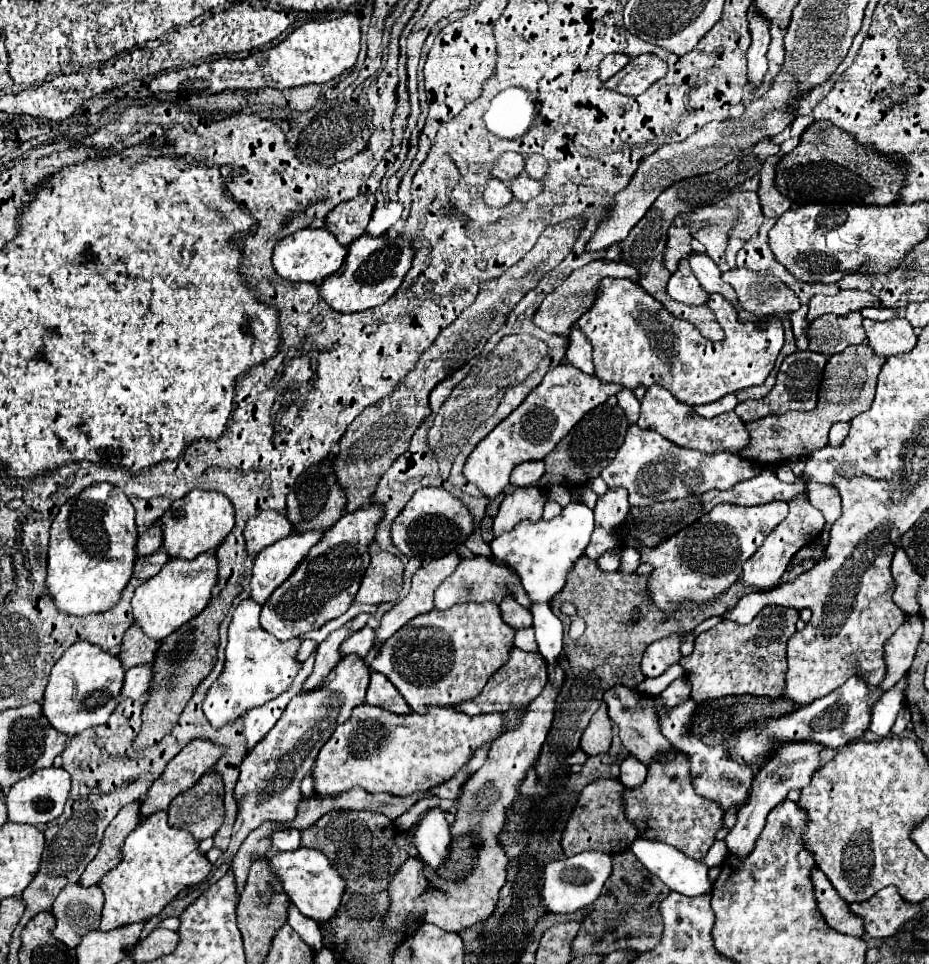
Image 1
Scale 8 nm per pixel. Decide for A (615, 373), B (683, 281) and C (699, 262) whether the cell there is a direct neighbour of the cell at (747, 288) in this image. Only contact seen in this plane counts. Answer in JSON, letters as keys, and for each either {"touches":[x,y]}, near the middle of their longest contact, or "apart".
{"A":{"touches":[766,316]},"B":"apart","C":{"touches":[734,291]}}

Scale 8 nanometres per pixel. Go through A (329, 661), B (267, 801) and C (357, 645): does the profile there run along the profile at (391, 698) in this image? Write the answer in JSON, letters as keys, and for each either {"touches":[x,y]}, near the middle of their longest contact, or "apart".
{"A":"apart","B":{"touches":[368,686]},"C":"apart"}

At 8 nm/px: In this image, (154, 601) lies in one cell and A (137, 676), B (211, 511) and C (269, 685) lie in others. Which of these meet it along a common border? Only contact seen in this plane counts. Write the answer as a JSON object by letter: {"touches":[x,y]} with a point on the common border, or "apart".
{"A":"apart","B":{"touches":[194,557]},"C":"apart"}

